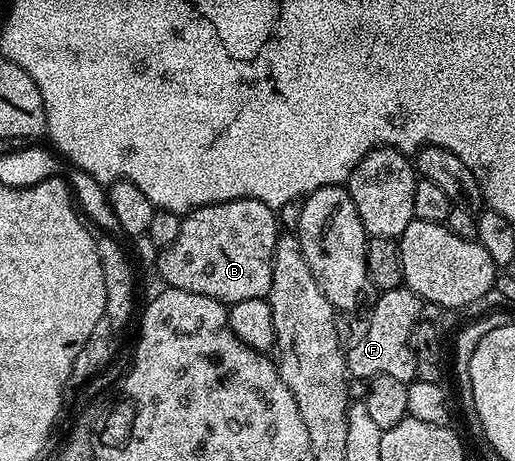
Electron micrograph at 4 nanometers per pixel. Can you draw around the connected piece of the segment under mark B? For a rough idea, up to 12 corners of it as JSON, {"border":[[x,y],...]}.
{"border":[[255,199],[198,207],[161,248],[166,287],[266,299],[280,234]]}

